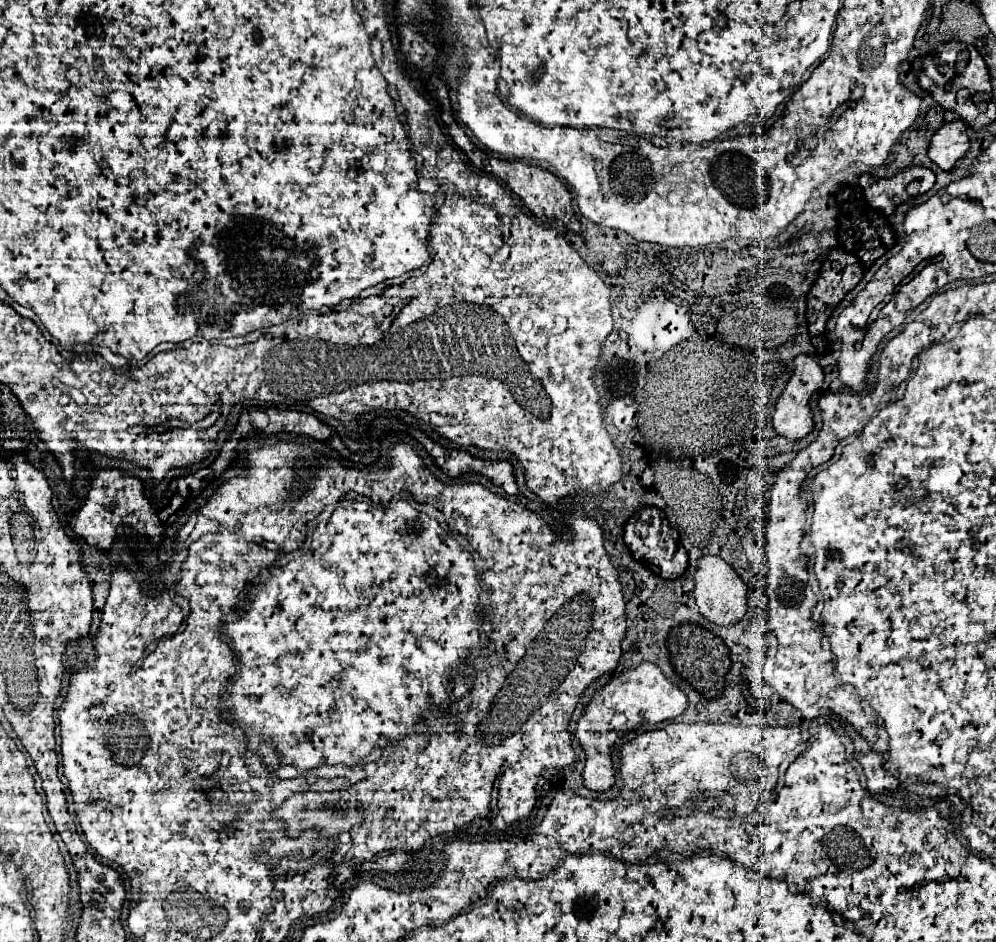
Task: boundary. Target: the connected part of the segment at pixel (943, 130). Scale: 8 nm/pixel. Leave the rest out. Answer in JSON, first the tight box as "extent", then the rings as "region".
{"extent":[928,120,970,170],"region":[[[952,120],[942,124],[930,138],[928,158],[938,164],[942,170],[950,170],[958,158],[970,148],[966,136],[966,124],[962,120]]]}

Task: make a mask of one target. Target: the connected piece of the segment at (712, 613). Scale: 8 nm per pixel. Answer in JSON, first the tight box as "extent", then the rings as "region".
{"extent":[694,554,746,626],"region":[[[702,554],[698,558],[698,568],[694,572],[694,596],[702,616],[710,622],[726,626],[738,622],[746,614],[746,586],[720,556]]]}

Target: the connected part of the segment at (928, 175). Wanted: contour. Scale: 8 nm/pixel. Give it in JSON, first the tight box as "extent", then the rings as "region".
{"extent":[858,166,936,214],"region":[[[906,166],[904,170],[900,170],[896,176],[892,178],[870,178],[868,174],[860,174],[858,176],[858,184],[860,188],[864,190],[864,196],[868,198],[868,202],[882,210],[884,214],[892,214],[894,208],[900,204],[900,202],[906,202],[908,200],[908,192],[906,192],[906,186],[912,182],[912,180],[920,180],[922,188],[920,188],[920,194],[924,194],[926,190],[932,188],[936,176],[930,168],[924,168],[924,166]]]}

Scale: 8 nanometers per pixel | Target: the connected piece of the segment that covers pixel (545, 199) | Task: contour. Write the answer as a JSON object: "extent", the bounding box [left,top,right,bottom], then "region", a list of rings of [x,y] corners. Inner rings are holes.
{"extent":[490,157,580,232],"region":[[[492,157],[490,160],[490,172],[496,174],[500,180],[504,180],[510,190],[514,194],[520,196],[520,200],[526,204],[528,210],[534,212],[534,216],[542,218],[542,220],[550,220],[550,218],[558,218],[564,222],[564,226],[572,232],[580,232],[580,222],[572,210],[572,196],[570,192],[564,188],[564,184],[548,170],[538,168],[538,166],[526,166],[522,162],[510,162],[510,160],[496,160]]]}

